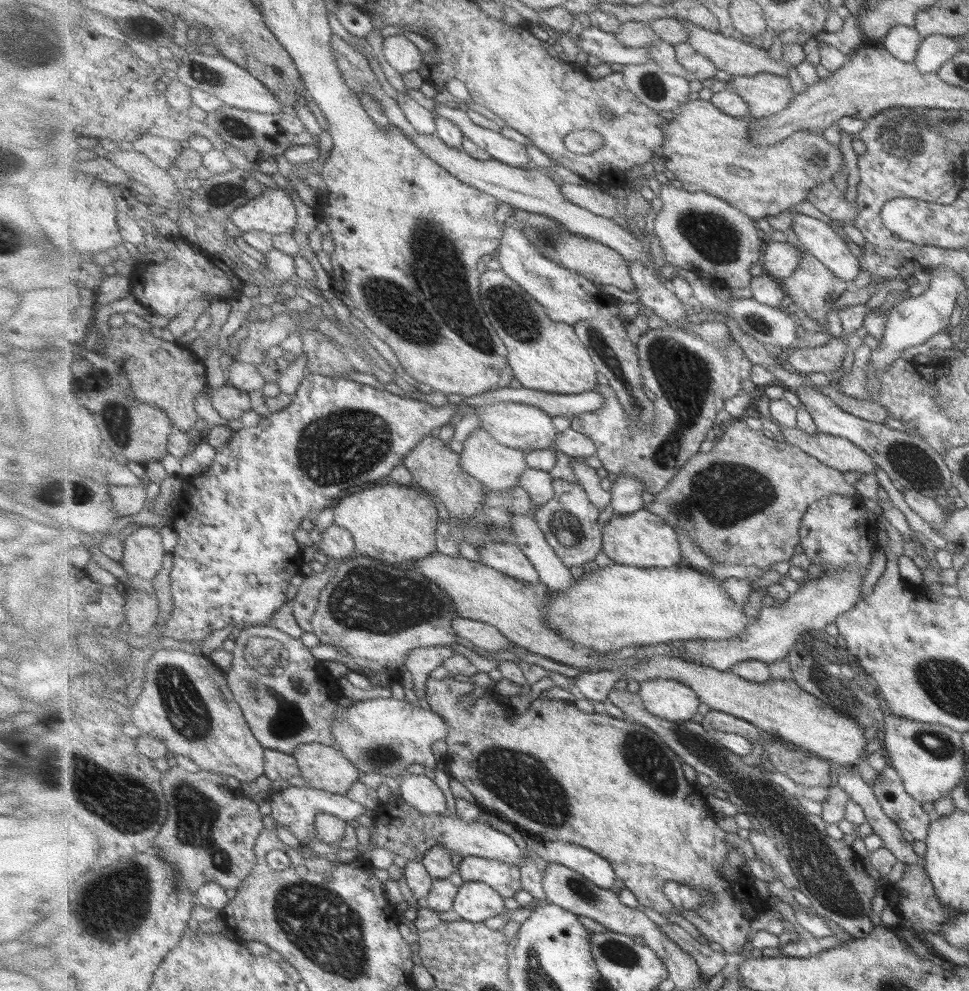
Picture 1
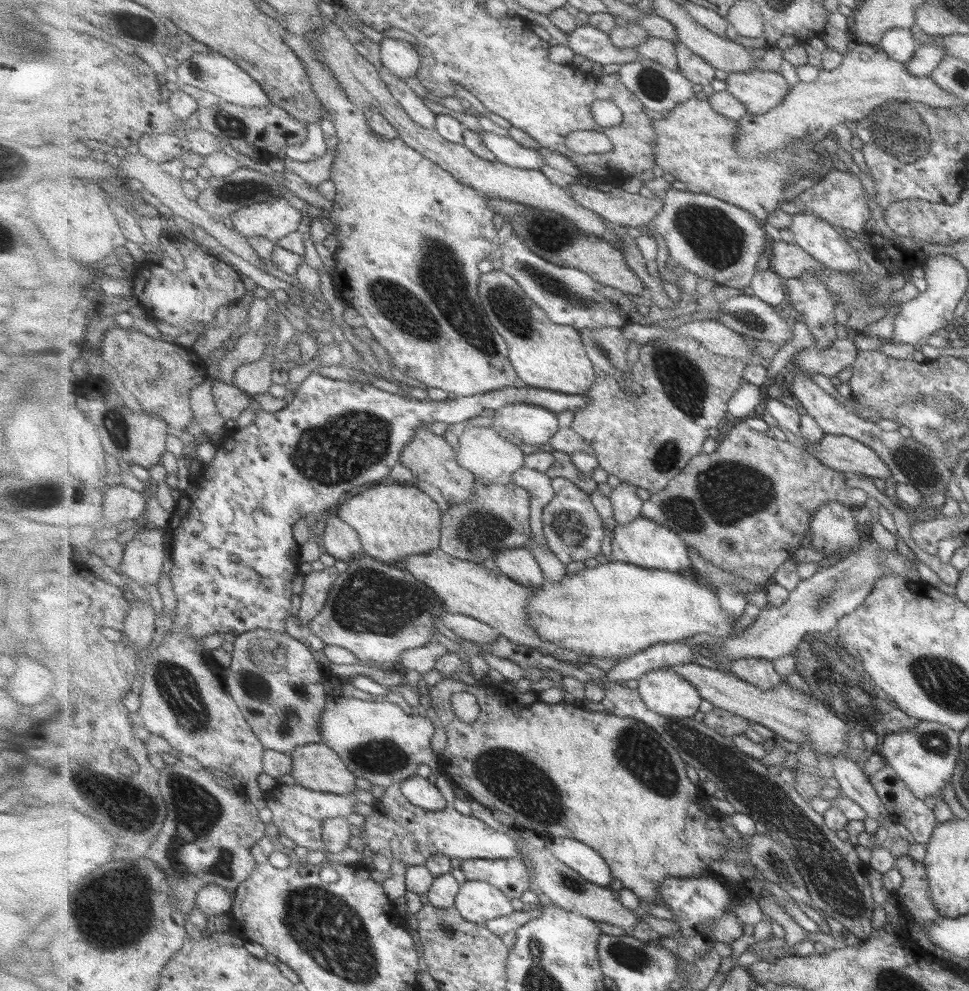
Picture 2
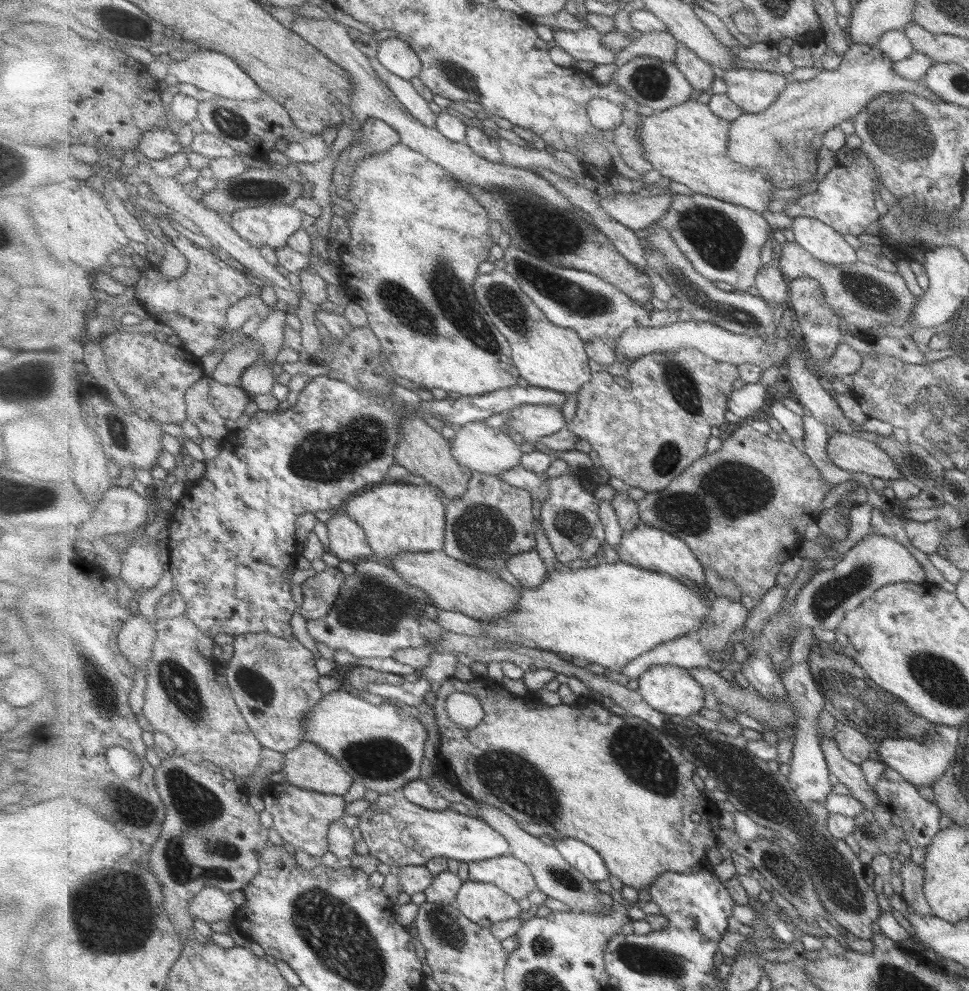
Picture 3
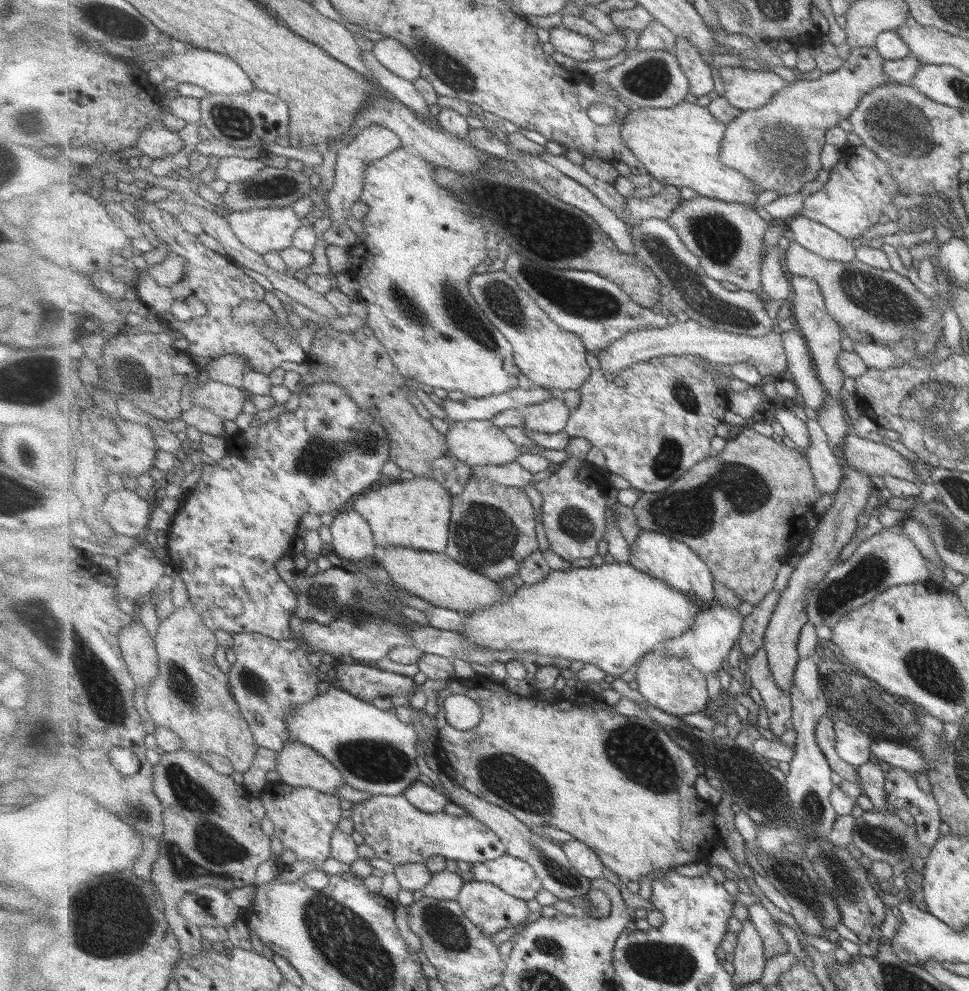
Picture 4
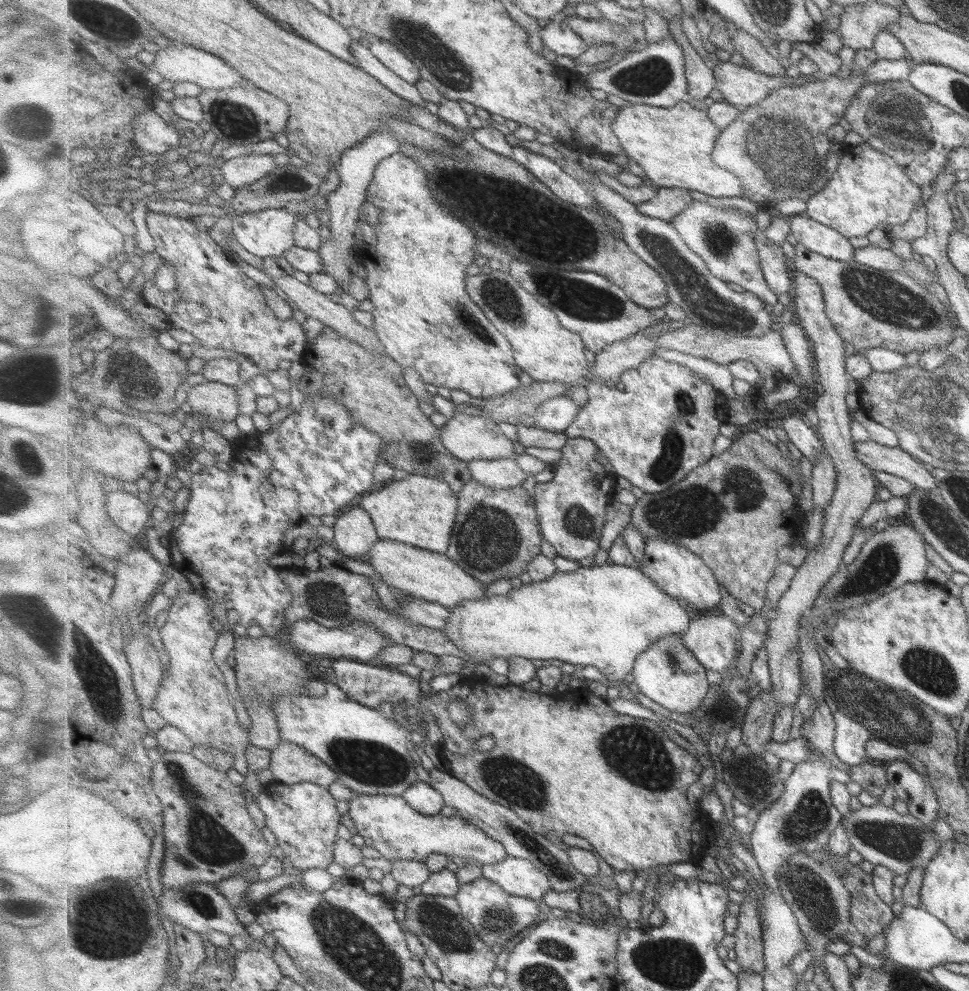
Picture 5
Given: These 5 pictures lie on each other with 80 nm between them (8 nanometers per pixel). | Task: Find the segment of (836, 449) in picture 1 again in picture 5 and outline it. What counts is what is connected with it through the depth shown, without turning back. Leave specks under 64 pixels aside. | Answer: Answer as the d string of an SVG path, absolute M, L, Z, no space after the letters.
M870 439L857 441L856 447L857 456L874 472L898 476L908 480L917 489L939 492L939 481L935 475L901 447L889 448Z

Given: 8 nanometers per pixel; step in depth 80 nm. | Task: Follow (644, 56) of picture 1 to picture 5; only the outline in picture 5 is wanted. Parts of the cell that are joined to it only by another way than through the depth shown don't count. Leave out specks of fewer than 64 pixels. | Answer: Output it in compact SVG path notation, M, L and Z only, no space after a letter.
M555 19L549 21L541 29L542 44L559 56L576 59L589 48L580 34L577 34L566 20Z

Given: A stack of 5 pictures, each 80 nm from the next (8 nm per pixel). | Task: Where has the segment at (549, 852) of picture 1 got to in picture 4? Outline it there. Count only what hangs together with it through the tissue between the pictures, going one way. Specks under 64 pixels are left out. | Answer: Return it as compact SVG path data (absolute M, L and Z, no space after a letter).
M579 840L562 844L571 864L578 872L595 884L603 880L603 861L600 856L584 842Z

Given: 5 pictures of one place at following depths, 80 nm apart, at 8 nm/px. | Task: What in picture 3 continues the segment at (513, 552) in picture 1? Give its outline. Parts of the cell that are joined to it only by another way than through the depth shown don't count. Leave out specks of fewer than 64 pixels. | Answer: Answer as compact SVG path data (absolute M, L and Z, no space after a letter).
M536 549L512 556L511 560L508 560L507 570L515 576L522 588L525 589L541 586L549 573L546 562Z

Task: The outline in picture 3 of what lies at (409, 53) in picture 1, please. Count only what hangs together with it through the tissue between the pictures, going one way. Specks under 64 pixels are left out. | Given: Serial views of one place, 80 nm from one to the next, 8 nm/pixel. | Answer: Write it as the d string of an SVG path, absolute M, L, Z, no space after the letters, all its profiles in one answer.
M399 37L380 41L375 58L391 73L405 80L418 77L422 72L422 60L418 53L407 41Z

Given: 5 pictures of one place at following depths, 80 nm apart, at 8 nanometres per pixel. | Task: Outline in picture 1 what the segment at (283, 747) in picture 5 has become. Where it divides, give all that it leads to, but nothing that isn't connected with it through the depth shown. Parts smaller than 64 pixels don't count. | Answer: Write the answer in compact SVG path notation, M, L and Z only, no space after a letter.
M303 744L292 756L299 764L300 776L310 788L347 795L362 775L341 749L330 745Z

